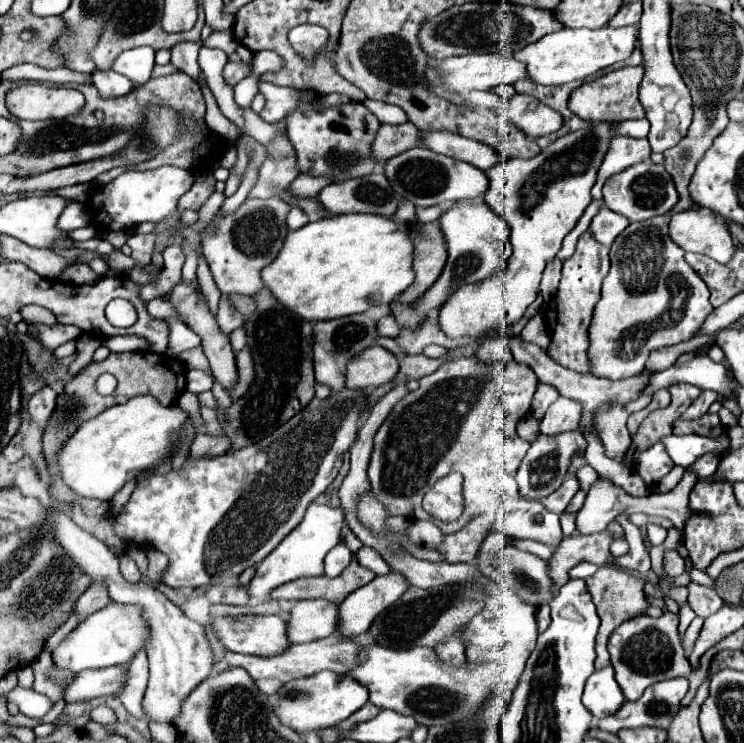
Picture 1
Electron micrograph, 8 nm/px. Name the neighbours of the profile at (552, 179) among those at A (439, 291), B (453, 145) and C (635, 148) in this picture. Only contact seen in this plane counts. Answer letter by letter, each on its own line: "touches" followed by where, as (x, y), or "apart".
A: touches (494, 273)
B: touches (494, 165)
C: touches (598, 168)

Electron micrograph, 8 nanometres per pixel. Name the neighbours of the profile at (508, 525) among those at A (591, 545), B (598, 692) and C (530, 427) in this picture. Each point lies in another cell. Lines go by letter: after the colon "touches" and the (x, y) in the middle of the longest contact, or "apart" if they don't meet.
A: touches (560, 542)
B: apart
C: apart

